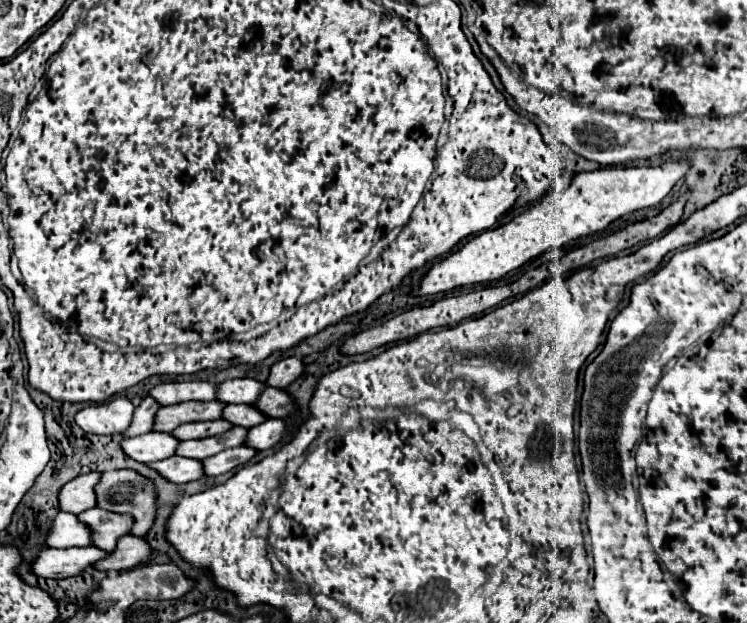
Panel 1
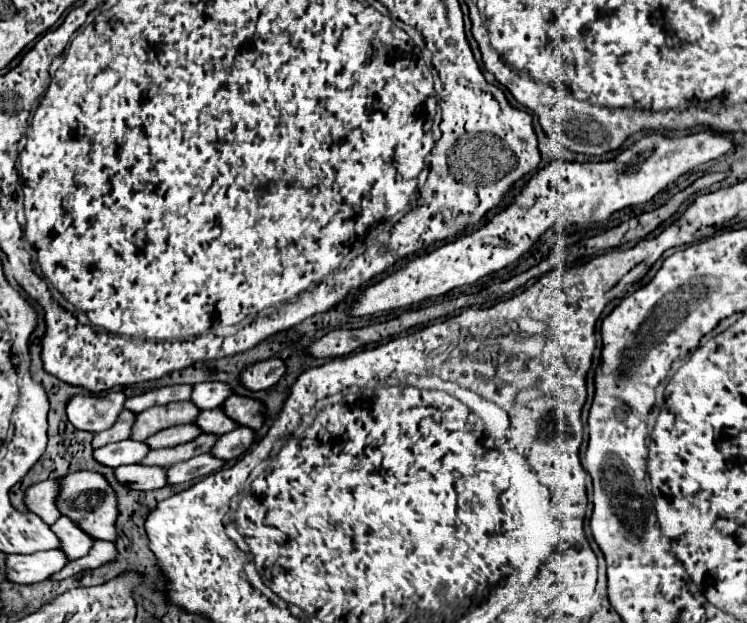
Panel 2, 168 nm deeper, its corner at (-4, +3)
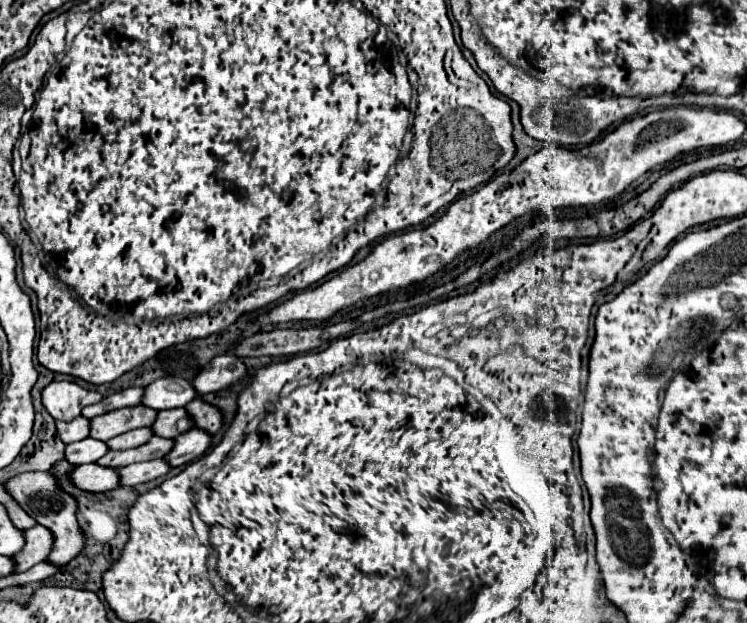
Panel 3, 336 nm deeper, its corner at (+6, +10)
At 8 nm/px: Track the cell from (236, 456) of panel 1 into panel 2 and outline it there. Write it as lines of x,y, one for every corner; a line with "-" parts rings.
204,453
198,457
192,457
188,461
176,463
172,467
168,467
168,483
176,485
176,483
186,483
186,481
194,481
200,477
206,477
210,473
216,473
218,469
222,469
226,465
226,461

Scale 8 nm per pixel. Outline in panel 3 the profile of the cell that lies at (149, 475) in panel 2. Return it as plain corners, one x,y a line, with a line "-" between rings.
82,464
82,466
74,466
68,472
70,482
84,490
84,492
108,492
120,486
118,482
118,474
114,468
104,468
98,464

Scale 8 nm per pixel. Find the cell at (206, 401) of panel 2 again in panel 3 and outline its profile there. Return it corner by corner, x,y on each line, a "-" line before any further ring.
168,376
150,382
144,388
144,398
140,400
140,404
154,410
170,410
170,408
184,408
194,398
196,392
188,380

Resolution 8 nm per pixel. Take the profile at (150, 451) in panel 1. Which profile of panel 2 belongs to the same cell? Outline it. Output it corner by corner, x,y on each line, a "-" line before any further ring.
126,439
126,441
110,443
96,449
94,457
102,465
120,467
120,465
130,465
130,463
140,463
142,457
146,457
146,453
150,453
150,447
144,441

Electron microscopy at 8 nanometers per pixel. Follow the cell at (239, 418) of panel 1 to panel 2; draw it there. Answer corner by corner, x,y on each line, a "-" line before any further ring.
222,407
202,411
196,423
200,425
200,429
204,433
216,433
216,435
224,435
224,433
230,433
230,429
240,427
240,425
234,425
234,421
230,421
230,417
226,417
226,413
222,413

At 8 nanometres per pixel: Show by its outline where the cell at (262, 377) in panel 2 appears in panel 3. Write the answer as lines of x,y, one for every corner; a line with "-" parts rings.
222,354
222,356
212,358
212,362
208,362
190,382
196,390
196,394
202,396
202,394
218,392
218,390
242,380
244,376
246,376
244,362
232,354

